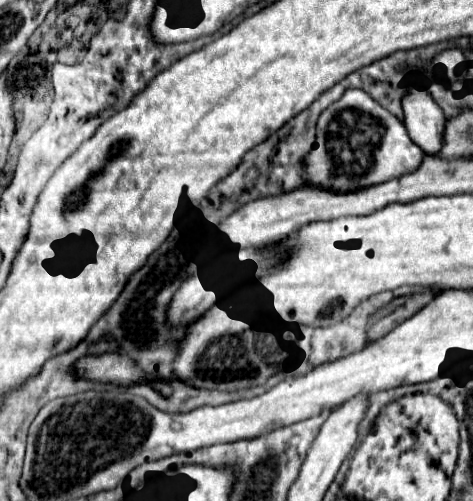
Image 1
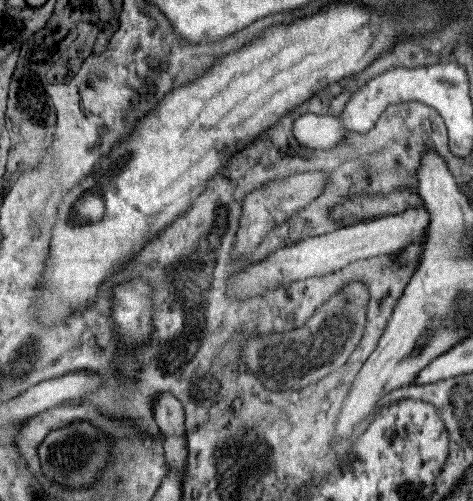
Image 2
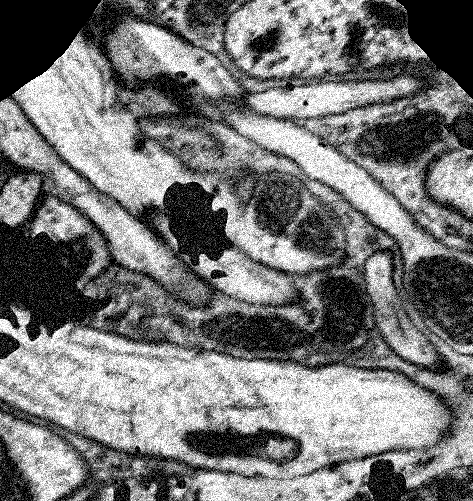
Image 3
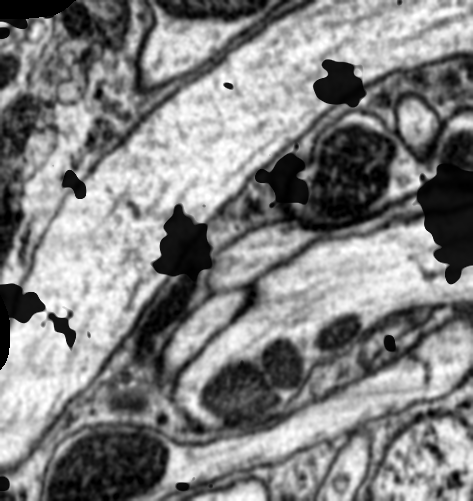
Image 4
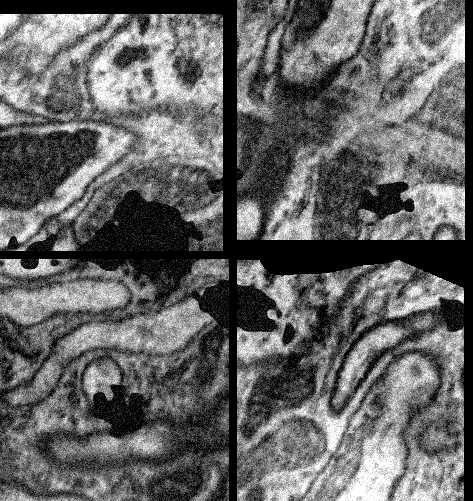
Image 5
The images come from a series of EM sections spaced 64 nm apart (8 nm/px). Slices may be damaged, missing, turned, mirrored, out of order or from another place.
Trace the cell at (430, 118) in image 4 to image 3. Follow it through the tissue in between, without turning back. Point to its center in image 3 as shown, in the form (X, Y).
(16, 200)

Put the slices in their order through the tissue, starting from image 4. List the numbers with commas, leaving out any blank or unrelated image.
4, 1, 3, 2, 5

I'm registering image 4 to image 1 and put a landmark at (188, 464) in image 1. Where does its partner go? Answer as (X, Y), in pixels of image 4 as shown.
(206, 495)

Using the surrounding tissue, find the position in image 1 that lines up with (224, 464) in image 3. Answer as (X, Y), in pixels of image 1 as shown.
(94, 148)

